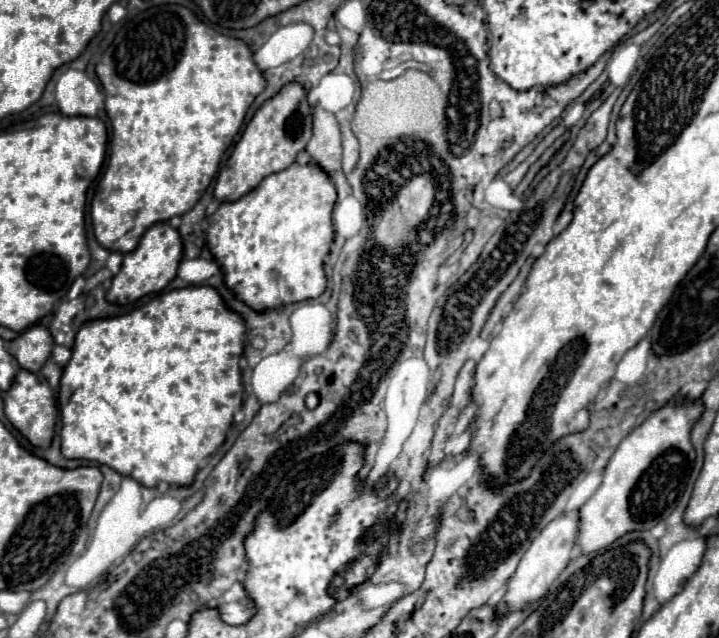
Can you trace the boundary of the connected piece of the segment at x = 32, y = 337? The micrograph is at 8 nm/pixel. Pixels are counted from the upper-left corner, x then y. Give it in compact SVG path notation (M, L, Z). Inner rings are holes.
M42 324L30 326L8 346L8 352L18 360L18 364L34 374L40 372L44 362L50 358L54 348L54 338Z

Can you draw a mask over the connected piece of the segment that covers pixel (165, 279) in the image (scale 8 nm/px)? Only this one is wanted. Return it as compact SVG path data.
M158 222L158 224L150 226L144 232L138 248L134 252L124 254L122 270L114 276L106 298L110 302L128 304L128 302L136 302L138 298L142 298L146 294L162 292L178 272L178 266L182 260L182 248L184 248L182 236L170 222Z

